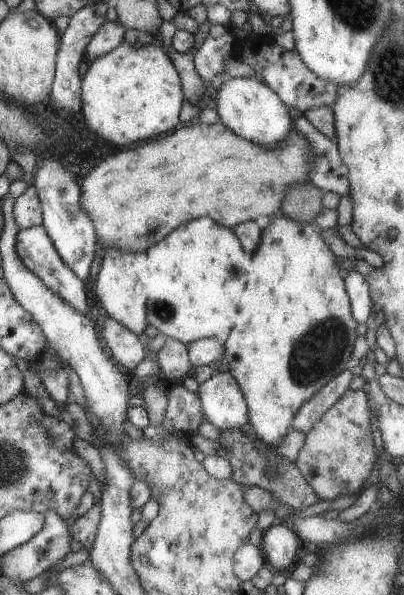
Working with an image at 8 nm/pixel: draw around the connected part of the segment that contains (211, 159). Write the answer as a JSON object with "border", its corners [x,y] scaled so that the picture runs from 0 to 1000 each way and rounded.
{"border":[[[490,202],[463,207],[455,217],[441,217],[411,230],[386,232],[386,237],[371,237],[361,244],[347,244],[337,250],[322,250],[322,254],[292,254],[272,264],[262,264],[252,274],[243,274],[238,281],[228,282],[228,287],[218,294],[203,297],[203,308],[196,308],[198,314],[198,343],[200,351],[215,360],[215,365],[228,371],[235,395],[243,408],[252,412],[252,417],[267,420],[270,417],[285,417],[319,425],[349,425],[361,424],[366,415],[376,415],[406,402],[421,388],[428,388],[450,375],[450,371],[470,371],[470,368],[485,368],[485,365],[520,365],[530,368],[535,375],[545,375],[552,382],[579,385],[589,376],[599,376],[644,361],[663,361],[663,365],[686,363],[686,355],[693,350],[693,341],[703,326],[703,321],[713,313],[730,309],[733,306],[767,306],[762,299],[765,272],[760,271],[760,257],[765,255],[765,245],[760,239],[730,224],[723,217],[715,230],[688,249],[649,249],[634,245],[626,239],[587,230],[574,225],[547,205],[532,210],[507,210]]]}

